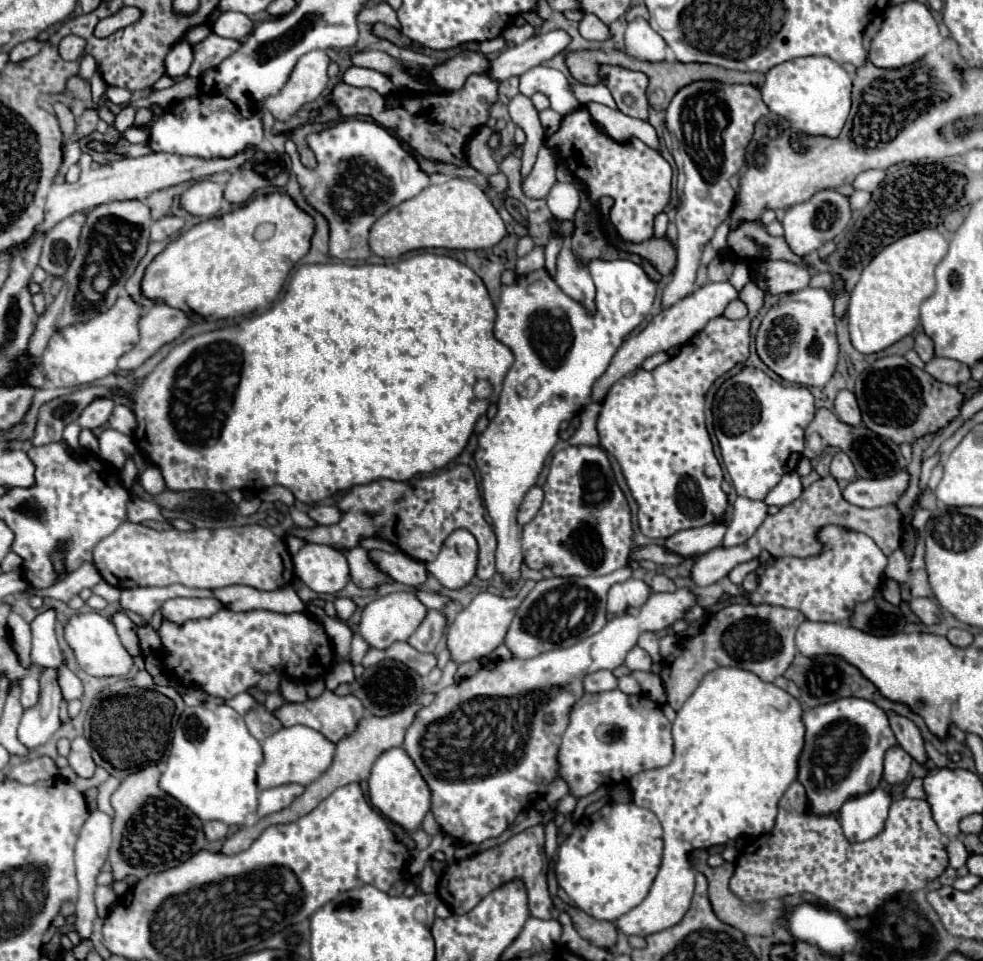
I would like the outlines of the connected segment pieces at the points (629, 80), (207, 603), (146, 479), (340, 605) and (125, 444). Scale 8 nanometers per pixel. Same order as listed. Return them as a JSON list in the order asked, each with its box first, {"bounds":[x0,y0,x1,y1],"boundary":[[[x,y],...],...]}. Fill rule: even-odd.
[{"bounds":[598,65,648,121],"boundary":[[[600,65],[598,77],[602,85],[606,85],[616,101],[618,111],[624,115],[648,121],[648,99],[646,99],[646,87],[648,87],[648,77],[640,71],[616,67],[616,65]],[[630,93],[634,97],[634,105],[626,107],[622,103],[622,95]]]},{"bounds":[162,597,224,623],"boundary":[[[176,597],[168,599],[162,605],[162,617],[172,619],[176,623],[184,623],[188,619],[200,619],[210,617],[224,605],[218,599],[188,599],[188,597]]]},{"bounds":[140,465,166,495],"boundary":[[[150,465],[150,467],[142,473],[140,483],[142,483],[142,487],[144,487],[150,495],[158,495],[158,493],[162,493],[162,491],[166,489],[166,487],[164,487],[164,479],[162,479],[160,471],[158,471],[154,465]]]},{"bounds":[334,598,357,622],"boundary":[[[338,598],[334,602],[337,612],[337,619],[341,622],[347,622],[357,609],[356,604],[349,598]]]},{"bounds":[98,429,136,469],"boundary":[[[104,429],[102,435],[98,437],[98,443],[100,443],[98,457],[118,469],[124,467],[124,461],[136,453],[134,439],[128,435],[120,435],[118,431],[112,429]]]}]

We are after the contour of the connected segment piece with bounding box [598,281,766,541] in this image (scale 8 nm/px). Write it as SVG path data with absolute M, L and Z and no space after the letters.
M750 281L742 289L748 317L732 321L716 317L704 331L684 343L680 353L652 371L638 369L616 381L598 417L600 447L622 467L632 497L638 503L640 531L664 541L682 529L702 527L726 513L728 497L720 489L722 467L704 423L704 397L712 383L750 355L750 325L764 305L766 289Z

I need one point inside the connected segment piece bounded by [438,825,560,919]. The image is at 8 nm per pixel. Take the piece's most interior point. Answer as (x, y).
(464, 883)

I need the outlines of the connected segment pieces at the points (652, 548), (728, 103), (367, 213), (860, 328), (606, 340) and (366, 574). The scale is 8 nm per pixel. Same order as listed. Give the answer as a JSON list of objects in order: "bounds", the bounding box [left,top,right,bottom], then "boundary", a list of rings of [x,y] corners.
[{"bounds":[632,543,686,565],"boundary":[[[652,543],[648,547],[642,547],[642,549],[634,549],[632,559],[650,559],[650,561],[660,563],[660,565],[680,565],[682,561],[686,561],[686,557],[682,557],[678,553],[672,553],[666,547],[660,547],[656,543]]]},{"bounds":[662,81,770,307],"boundary":[[[694,81],[682,87],[666,109],[666,127],[672,135],[674,161],[678,167],[678,209],[676,227],[678,241],[676,253],[678,263],[672,281],[666,285],[662,303],[664,307],[674,305],[696,289],[696,269],[704,245],[712,239],[716,227],[726,219],[734,207],[736,191],[728,179],[738,175],[746,165],[746,149],[752,141],[754,127],[760,117],[768,115],[770,109],[760,97],[758,87],[752,85],[726,85],[720,81]]]},{"bounds":[286,119,430,259],"boundary":[[[346,119],[336,127],[306,137],[308,147],[316,155],[318,165],[308,169],[300,163],[294,141],[286,141],[286,153],[292,159],[292,171],[302,185],[302,193],[316,211],[328,215],[330,221],[330,257],[366,259],[370,255],[368,231],[372,223],[392,207],[418,195],[430,185],[430,177],[420,171],[418,163],[402,147],[388,129],[374,121]]]},{"bounds":[848,229,948,353],"boundary":[[[924,229],[890,243],[868,263],[848,301],[850,339],[860,353],[878,353],[918,327],[920,303],[934,293],[934,269],[946,251],[948,241],[938,229]]]},{"bounds":[474,259,656,587],"boundary":[[[594,259],[587,264],[587,267],[596,287],[594,315],[588,315],[580,303],[564,295],[560,287],[554,283],[554,279],[546,273],[546,269],[520,275],[512,285],[502,285],[500,303],[496,305],[498,317],[494,325],[494,337],[512,351],[514,363],[504,377],[504,385],[498,397],[498,413],[490,421],[486,431],[478,436],[478,449],[474,459],[482,479],[481,497],[494,521],[494,531],[498,537],[496,571],[502,575],[502,581],[508,587],[516,585],[520,579],[522,551],[520,551],[516,513],[524,493],[536,483],[544,467],[544,459],[556,445],[560,423],[570,421],[582,407],[586,407],[592,401],[590,391],[594,381],[606,371],[612,355],[616,353],[624,337],[646,319],[656,295],[656,283],[650,281],[650,277],[632,261]]]},{"bounds":[338,547,390,587],"boundary":[[[354,547],[354,549],[338,549],[338,551],[344,553],[344,557],[350,565],[352,581],[358,587],[376,587],[376,585],[382,585],[382,583],[390,583],[390,579],[370,563],[366,549]]]}]

